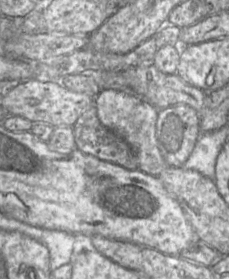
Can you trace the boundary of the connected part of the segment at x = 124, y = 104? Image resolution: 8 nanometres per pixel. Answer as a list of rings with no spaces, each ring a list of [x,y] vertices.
[[[101,89],[94,99],[97,116],[101,124],[126,141],[138,158],[138,169],[146,174],[158,176],[168,167],[158,147],[156,123],[159,110],[131,91]]]

